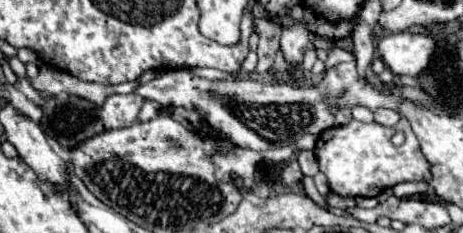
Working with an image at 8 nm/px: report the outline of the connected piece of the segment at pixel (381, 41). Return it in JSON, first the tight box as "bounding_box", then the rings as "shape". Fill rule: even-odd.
{"bounding_box":[376,32,436,76],"shape":[[[392,32],[376,34],[376,48],[380,58],[394,74],[418,76],[430,62],[436,42],[424,34]]]}

